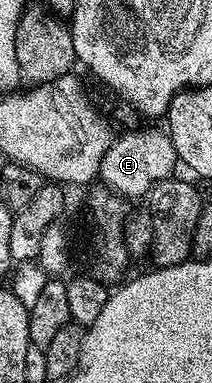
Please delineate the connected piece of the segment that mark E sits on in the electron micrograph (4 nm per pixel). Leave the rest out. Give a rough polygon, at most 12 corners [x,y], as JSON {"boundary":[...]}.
{"boundary":[[131,130],[112,139],[100,181],[146,197],[179,162],[170,135]]}

